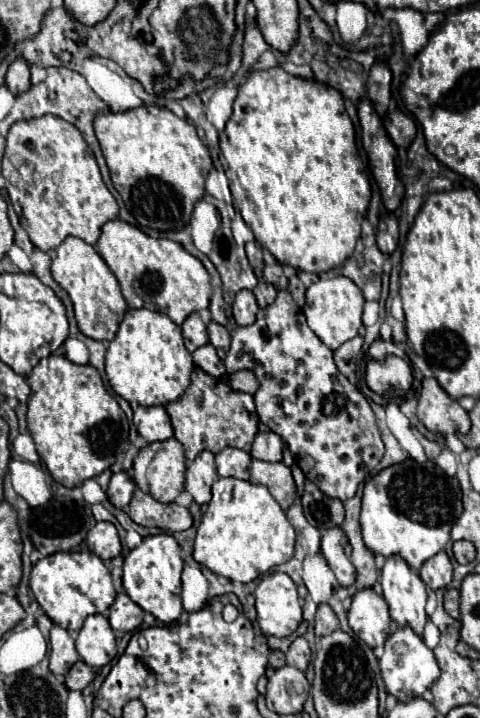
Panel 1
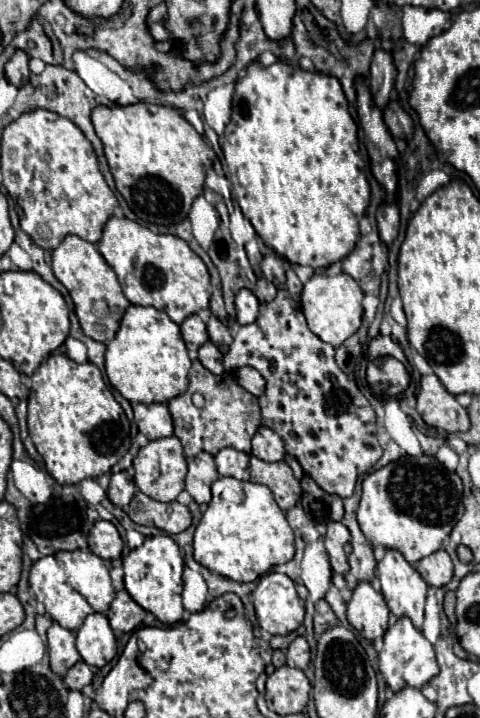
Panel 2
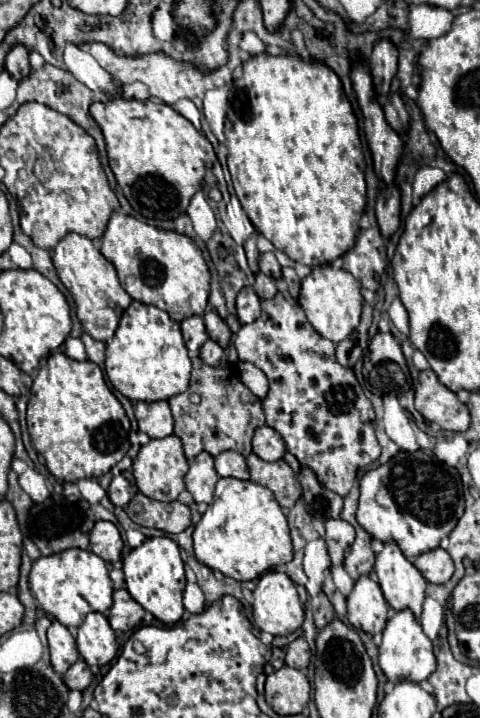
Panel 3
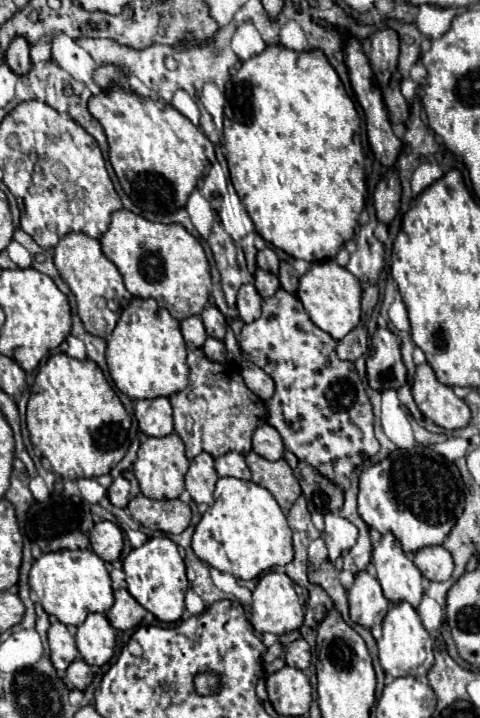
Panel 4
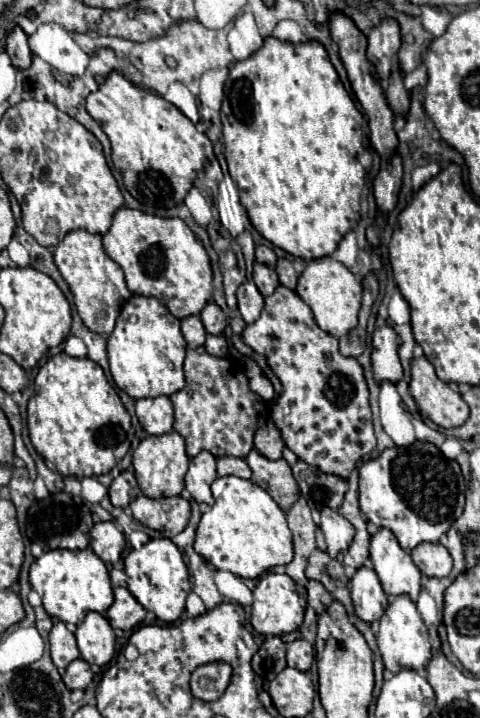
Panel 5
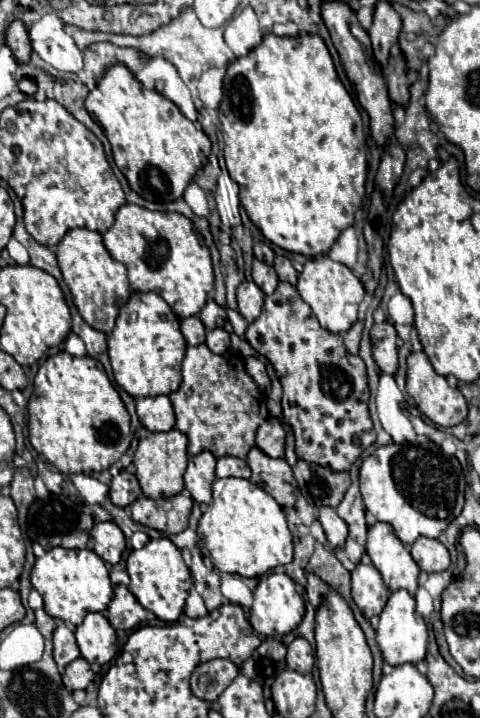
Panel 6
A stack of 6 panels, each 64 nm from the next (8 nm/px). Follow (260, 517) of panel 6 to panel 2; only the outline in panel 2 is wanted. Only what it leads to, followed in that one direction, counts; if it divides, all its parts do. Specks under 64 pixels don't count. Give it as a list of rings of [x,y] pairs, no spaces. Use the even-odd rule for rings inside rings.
[[[218,478],[212,484],[212,500],[194,532],[194,560],[198,564],[236,582],[254,582],[292,556],[294,532],[266,486],[236,478]]]

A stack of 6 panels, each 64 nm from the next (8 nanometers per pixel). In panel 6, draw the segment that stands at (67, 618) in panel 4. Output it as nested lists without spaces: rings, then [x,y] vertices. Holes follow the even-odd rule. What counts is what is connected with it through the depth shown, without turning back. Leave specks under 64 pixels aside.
[[[52,548],[48,550],[42,558],[36,560],[30,572],[30,582],[44,598],[44,610],[48,614],[52,618],[72,622],[74,626],[82,624],[88,612],[104,612],[114,596],[106,564],[90,548],[84,548],[84,550]]]

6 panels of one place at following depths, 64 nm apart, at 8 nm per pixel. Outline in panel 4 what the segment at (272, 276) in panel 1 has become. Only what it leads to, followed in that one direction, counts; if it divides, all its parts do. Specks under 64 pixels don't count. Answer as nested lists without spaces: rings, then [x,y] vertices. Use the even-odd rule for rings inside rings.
[[[264,248],[258,252],[258,268],[278,274],[278,266],[280,266],[280,260],[272,248]]]

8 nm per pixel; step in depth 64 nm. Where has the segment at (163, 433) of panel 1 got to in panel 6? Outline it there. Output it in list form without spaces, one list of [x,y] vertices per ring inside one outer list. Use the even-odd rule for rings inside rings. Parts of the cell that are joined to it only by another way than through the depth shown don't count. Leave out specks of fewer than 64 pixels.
[[[168,396],[138,398],[136,414],[150,432],[168,432],[174,428],[174,410]]]

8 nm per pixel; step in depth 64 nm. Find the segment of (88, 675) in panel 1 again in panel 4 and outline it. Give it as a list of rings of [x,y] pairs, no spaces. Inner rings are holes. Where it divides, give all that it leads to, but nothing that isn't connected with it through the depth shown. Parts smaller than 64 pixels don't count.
[[[76,658],[68,666],[68,670],[64,674],[64,684],[70,690],[84,690],[90,682],[92,682],[92,670],[90,670],[90,666],[82,658]]]

